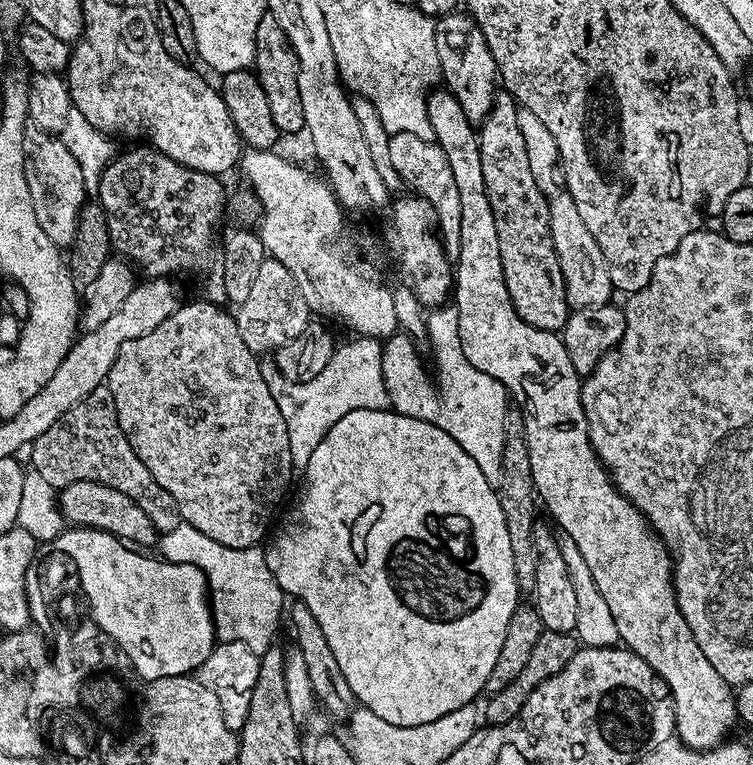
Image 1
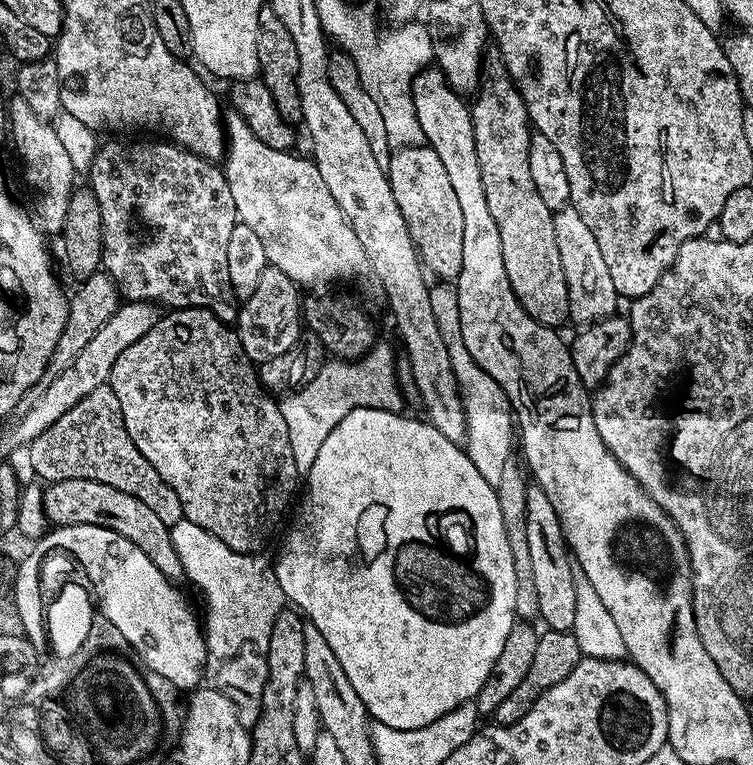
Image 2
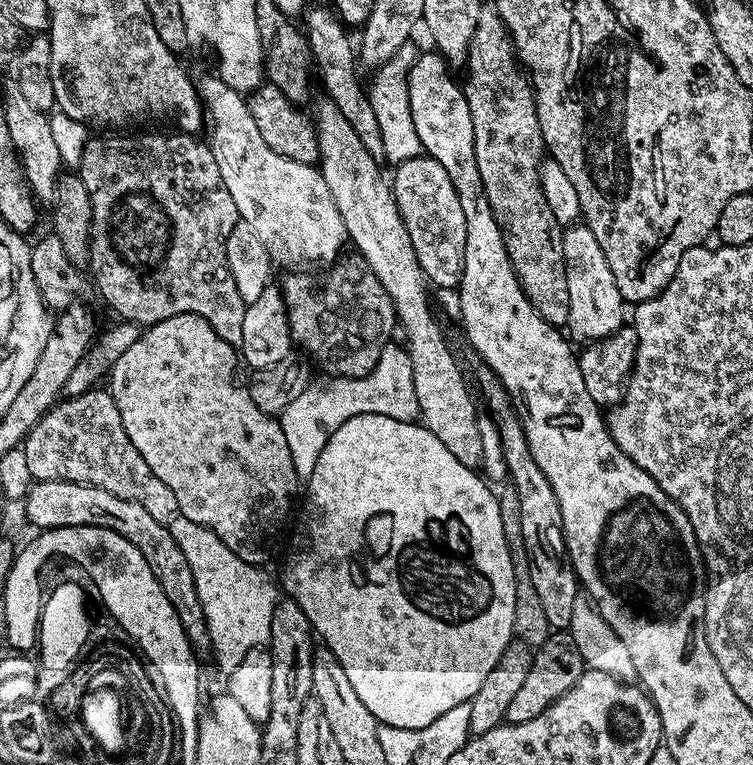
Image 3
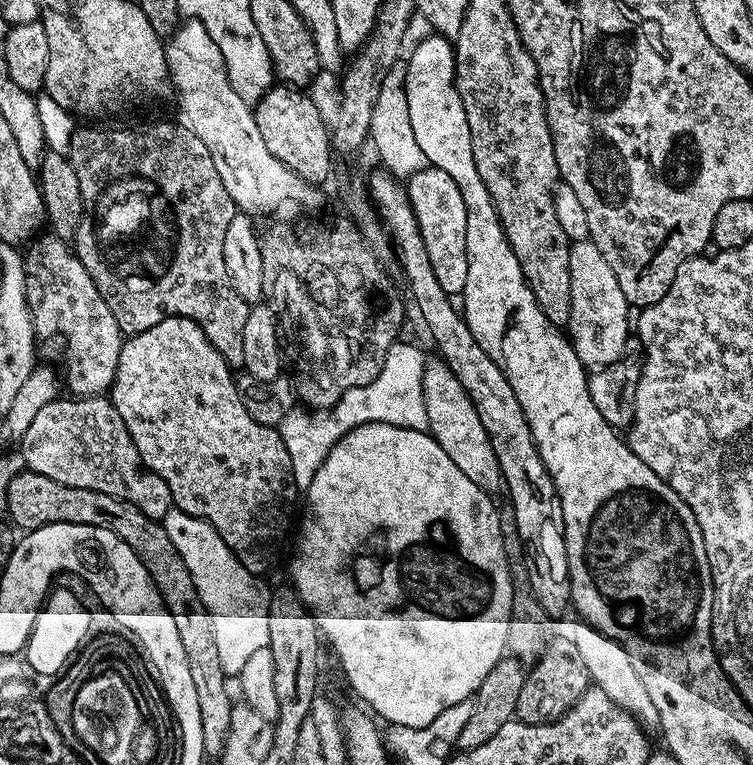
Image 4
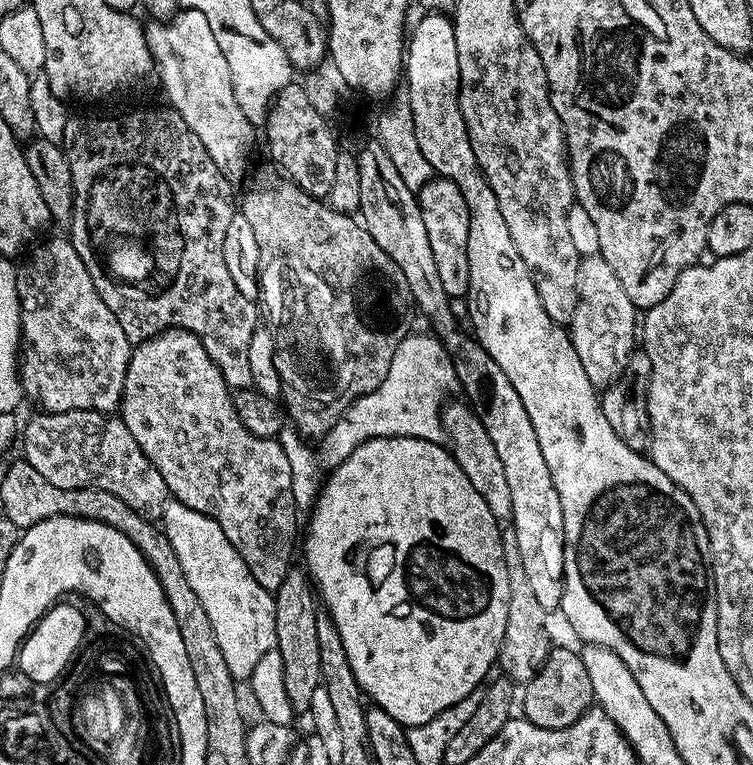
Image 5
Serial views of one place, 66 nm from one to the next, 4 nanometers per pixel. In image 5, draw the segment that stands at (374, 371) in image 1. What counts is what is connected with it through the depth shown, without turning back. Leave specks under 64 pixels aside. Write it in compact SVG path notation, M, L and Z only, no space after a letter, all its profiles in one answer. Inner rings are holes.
M410 334L399 344L394 350L390 370L386 370L386 378L379 380L374 391L358 397L341 414L336 425L320 437L320 449L317 452L312 449L315 447L311 443L302 439L295 428L285 426L281 429L278 439L282 450L286 450L286 459L290 461L290 478L297 513L311 513L325 474L337 468L362 442L382 436L422 438L435 444L445 439L440 409L446 403L444 395L451 388L457 387L456 371L448 351L444 349L444 343L437 340L435 335L427 335Z

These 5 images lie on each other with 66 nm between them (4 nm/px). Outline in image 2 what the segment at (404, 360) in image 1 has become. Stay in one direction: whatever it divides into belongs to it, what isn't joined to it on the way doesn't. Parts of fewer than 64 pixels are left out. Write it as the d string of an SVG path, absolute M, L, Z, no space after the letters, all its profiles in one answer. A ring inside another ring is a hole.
M440 282L431 289L432 309L438 322L438 330L442 330L442 338L450 354L450 366L454 366L456 385L460 388L460 398L464 402L464 413L468 423L468 438L466 451L474 466L493 486L502 479L502 469L513 455L514 448L514 416L510 411L507 396L502 386L470 358L470 350L462 342L462 326L460 325L460 311L458 310L458 294L455 287L448 282ZM437 287L437 288L436 288Z

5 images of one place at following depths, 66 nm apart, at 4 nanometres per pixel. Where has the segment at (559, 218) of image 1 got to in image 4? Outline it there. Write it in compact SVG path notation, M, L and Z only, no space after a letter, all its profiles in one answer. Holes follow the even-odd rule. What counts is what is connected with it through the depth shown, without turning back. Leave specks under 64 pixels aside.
M591 238L575 241L570 250L570 318L566 335L585 369L604 368L623 354L630 335L628 312L626 294L622 294L614 270L610 270L606 258L602 258L602 250L594 246Z

